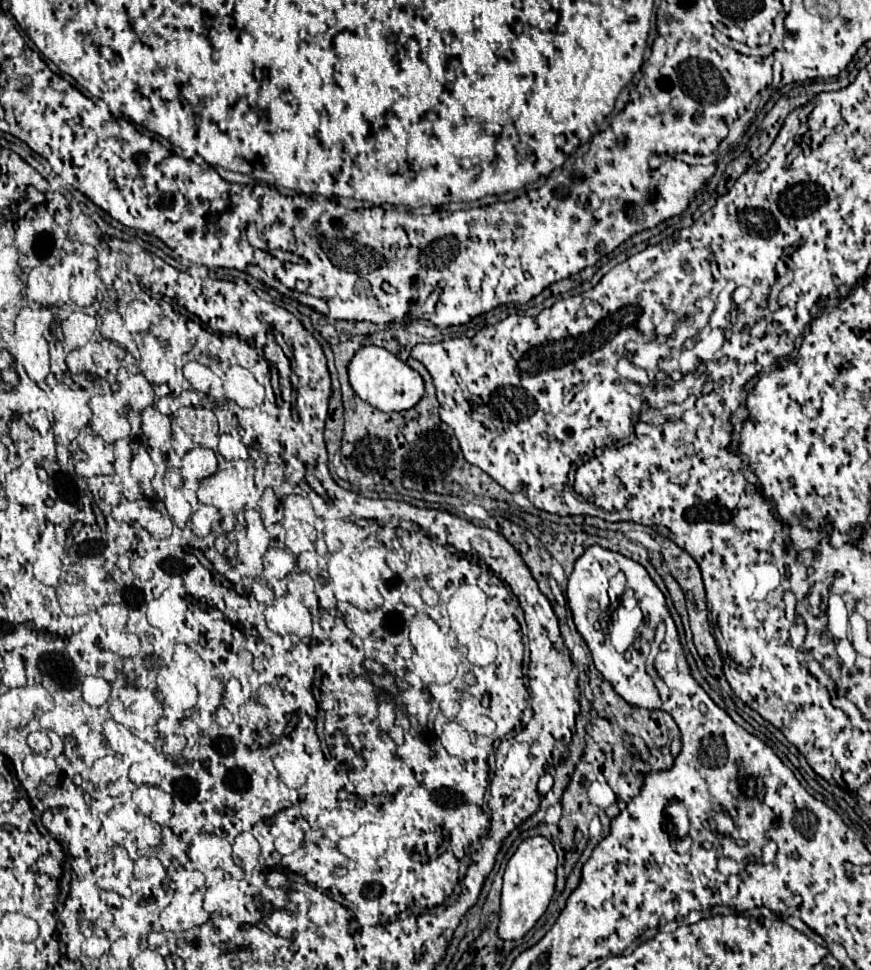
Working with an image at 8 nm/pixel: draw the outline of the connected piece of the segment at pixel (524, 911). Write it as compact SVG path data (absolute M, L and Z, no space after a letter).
M544 837L526 839L506 867L500 899L498 935L502 939L522 939L548 909L556 881L556 851Z

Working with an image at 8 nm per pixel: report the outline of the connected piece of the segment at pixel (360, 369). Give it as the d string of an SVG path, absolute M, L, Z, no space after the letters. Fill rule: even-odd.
M364 345L356 351L352 361L348 363L348 379L354 393L380 411L412 409L424 395L422 377L414 369L410 369L406 363L402 363L396 355L376 345Z

